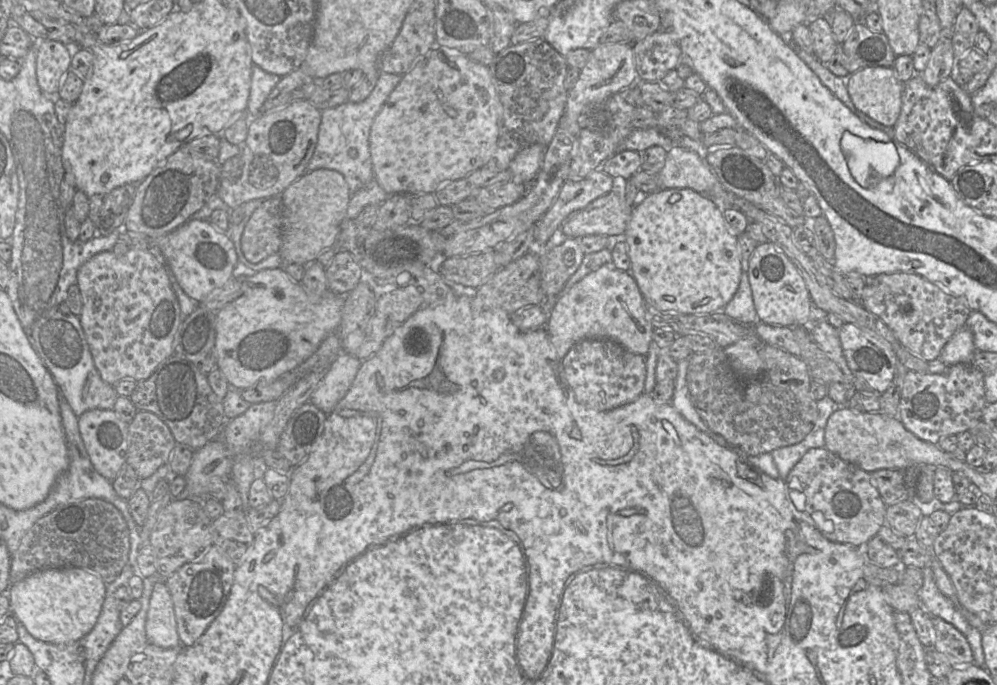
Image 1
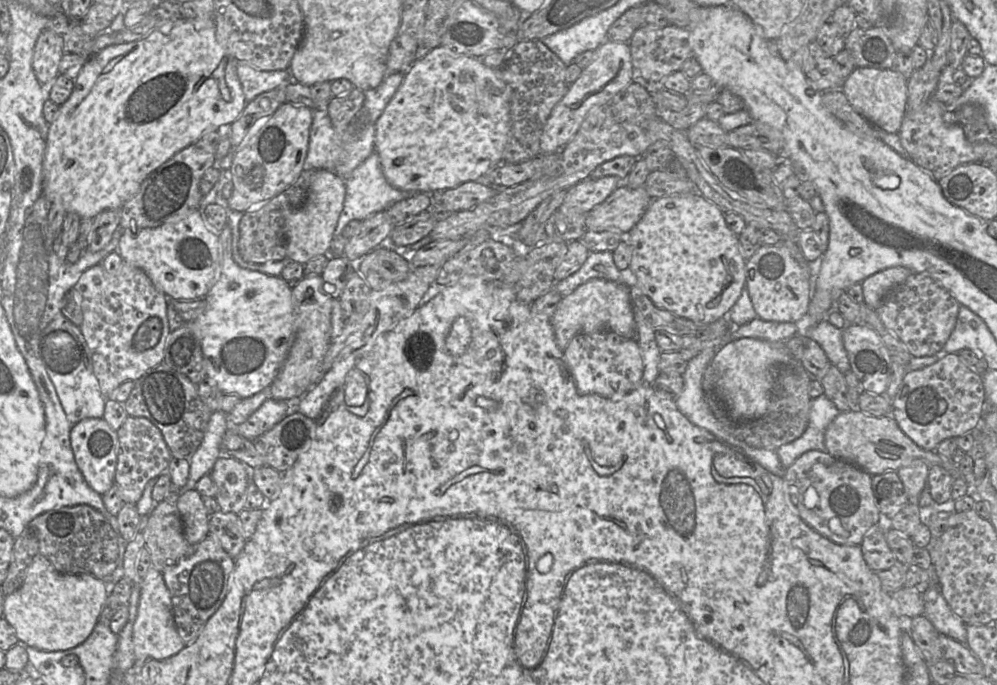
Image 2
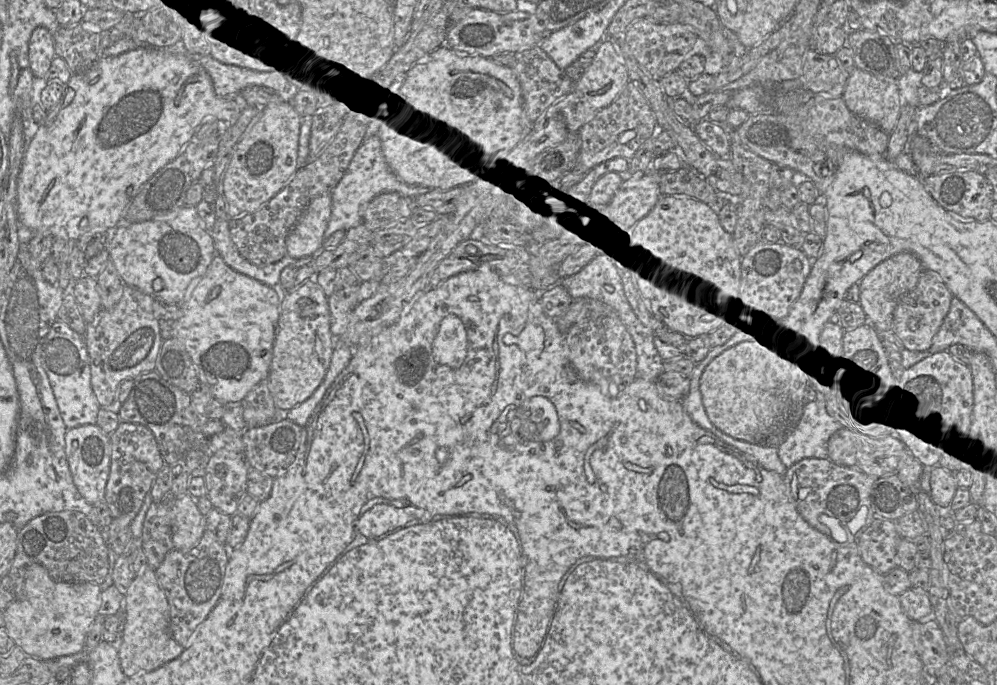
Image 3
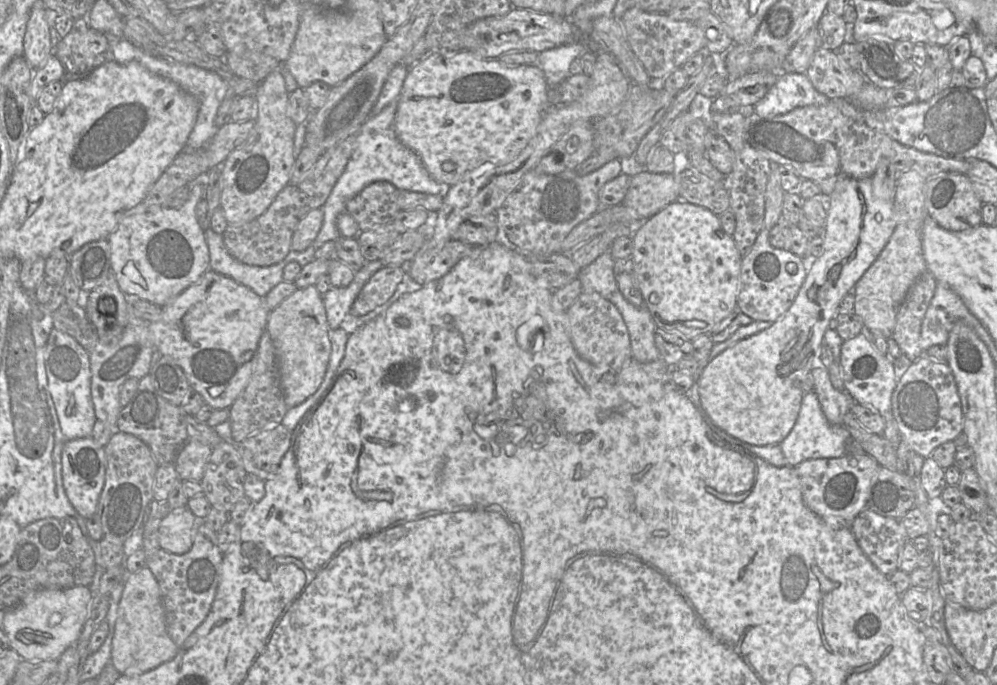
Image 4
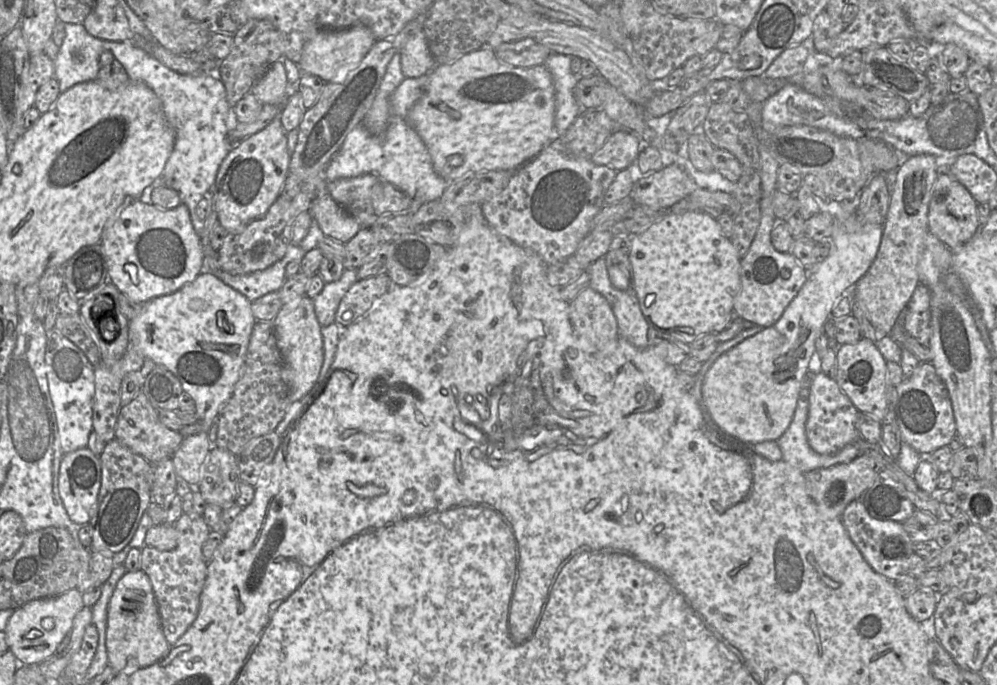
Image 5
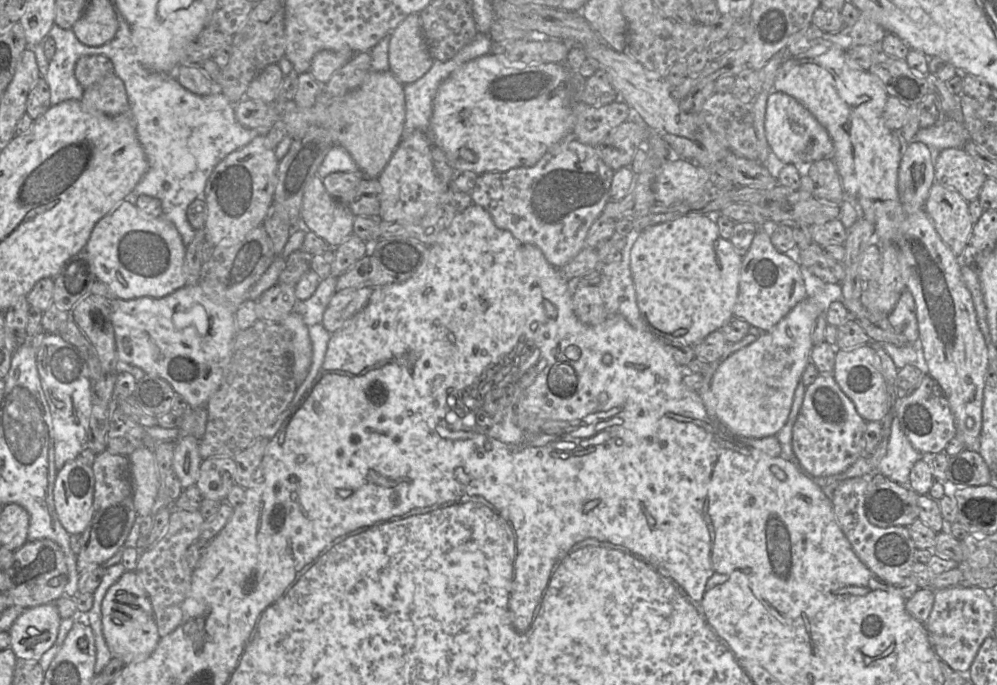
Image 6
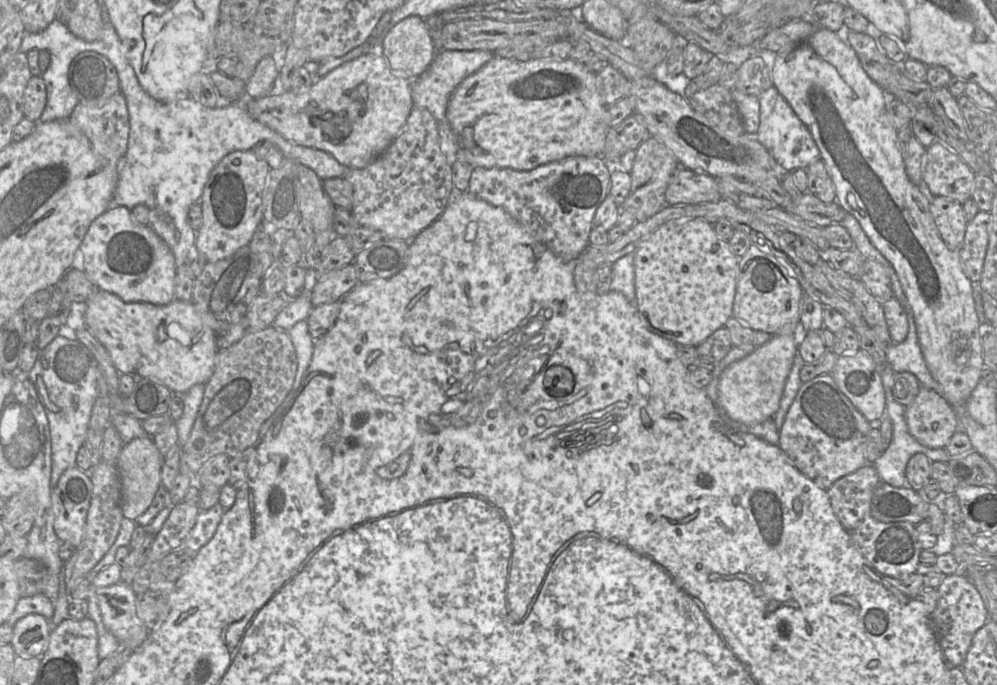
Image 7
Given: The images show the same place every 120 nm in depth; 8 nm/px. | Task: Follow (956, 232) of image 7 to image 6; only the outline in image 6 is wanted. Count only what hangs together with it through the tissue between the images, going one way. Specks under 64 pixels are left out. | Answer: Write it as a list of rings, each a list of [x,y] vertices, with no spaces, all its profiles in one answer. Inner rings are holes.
[[[933,183],[925,211],[941,240],[962,259],[972,233],[968,203],[956,190]]]

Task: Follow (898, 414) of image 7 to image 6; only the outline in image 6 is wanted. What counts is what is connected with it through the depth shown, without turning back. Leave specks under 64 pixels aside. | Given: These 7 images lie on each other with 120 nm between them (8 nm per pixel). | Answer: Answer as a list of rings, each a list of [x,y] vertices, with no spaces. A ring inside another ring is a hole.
[[[894,417],[890,425],[890,438],[887,452],[875,472],[900,484],[909,483],[914,464],[925,458],[925,453],[915,449],[903,432],[899,419]]]

